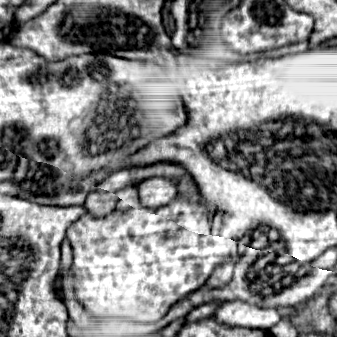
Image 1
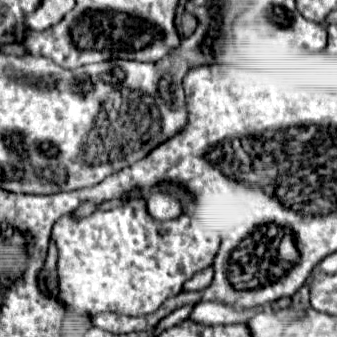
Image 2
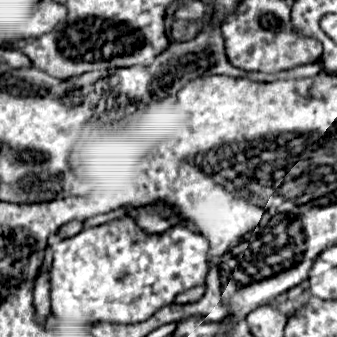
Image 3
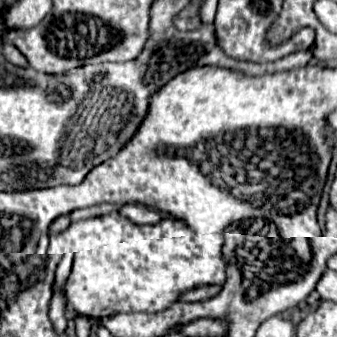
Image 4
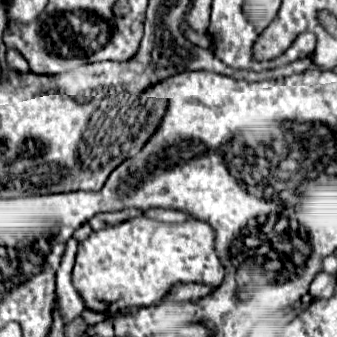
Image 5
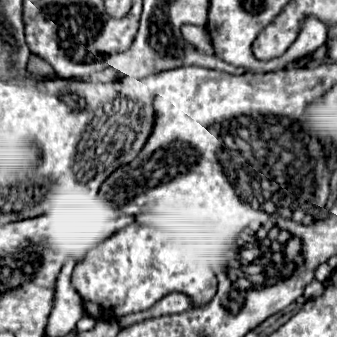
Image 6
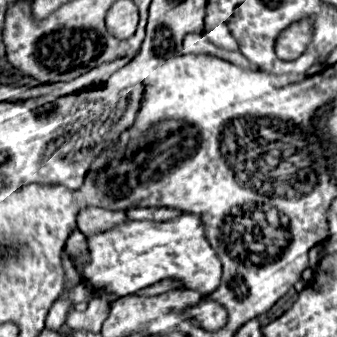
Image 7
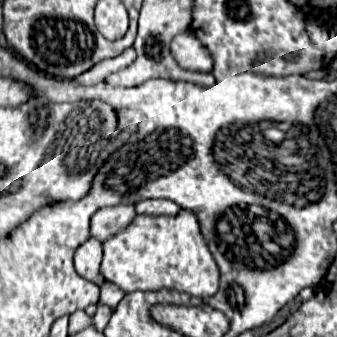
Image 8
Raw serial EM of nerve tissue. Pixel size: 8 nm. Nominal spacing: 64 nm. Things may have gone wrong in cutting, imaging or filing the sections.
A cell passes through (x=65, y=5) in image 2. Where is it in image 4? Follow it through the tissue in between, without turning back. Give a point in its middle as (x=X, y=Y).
(x=34, y=5)

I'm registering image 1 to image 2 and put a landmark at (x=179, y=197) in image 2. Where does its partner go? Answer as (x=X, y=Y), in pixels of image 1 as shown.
(x=169, y=187)

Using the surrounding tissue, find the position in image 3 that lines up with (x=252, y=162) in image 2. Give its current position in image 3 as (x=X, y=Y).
(x=247, y=171)

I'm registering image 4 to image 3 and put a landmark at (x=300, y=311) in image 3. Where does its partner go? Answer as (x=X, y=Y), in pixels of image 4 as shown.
(x=316, y=318)

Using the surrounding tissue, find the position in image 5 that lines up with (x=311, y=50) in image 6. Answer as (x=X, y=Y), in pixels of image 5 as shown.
(x=303, y=56)

